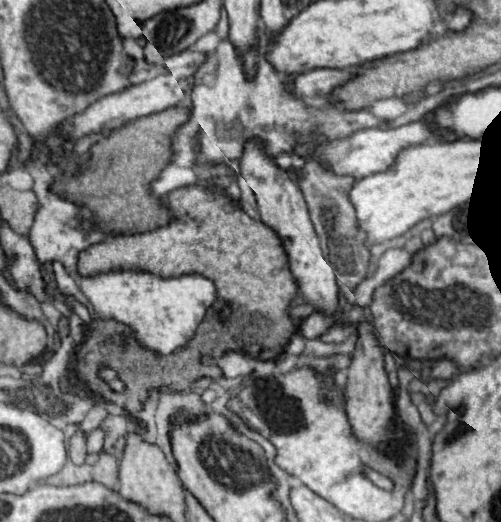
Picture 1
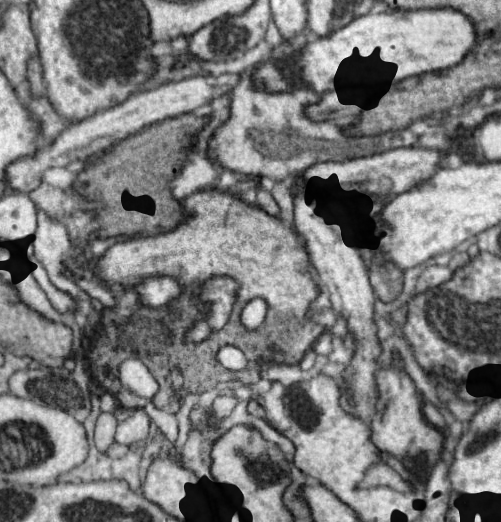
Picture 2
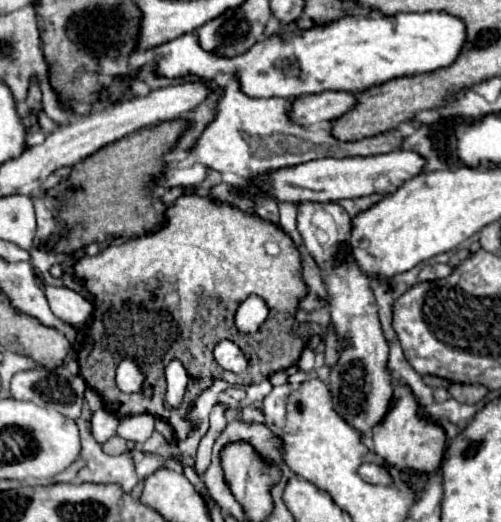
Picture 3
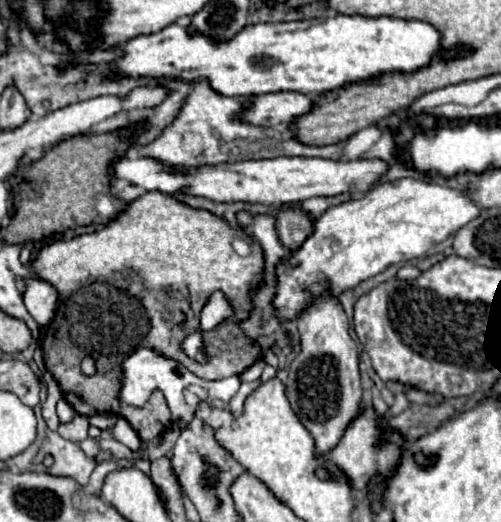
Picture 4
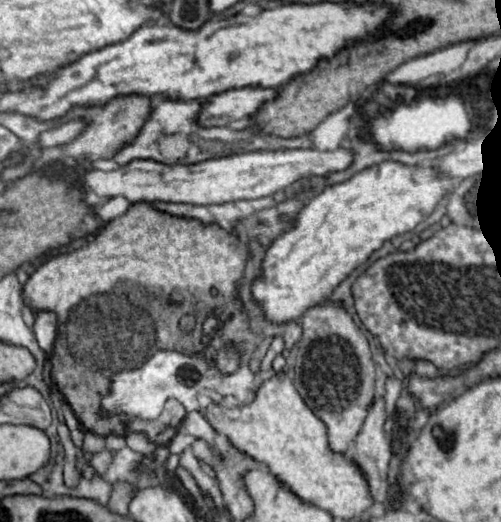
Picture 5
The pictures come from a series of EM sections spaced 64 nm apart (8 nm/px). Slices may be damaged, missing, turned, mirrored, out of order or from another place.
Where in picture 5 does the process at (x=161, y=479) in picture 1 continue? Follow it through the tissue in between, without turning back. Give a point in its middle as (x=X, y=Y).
(x=163, y=510)

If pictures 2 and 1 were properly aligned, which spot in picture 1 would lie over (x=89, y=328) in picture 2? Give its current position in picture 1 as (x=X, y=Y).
(x=59, y=332)

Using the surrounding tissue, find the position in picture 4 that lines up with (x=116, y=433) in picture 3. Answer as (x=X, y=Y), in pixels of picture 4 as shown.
(x=79, y=422)

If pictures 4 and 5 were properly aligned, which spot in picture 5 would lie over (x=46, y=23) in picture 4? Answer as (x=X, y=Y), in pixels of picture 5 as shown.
(x=16, y=46)

